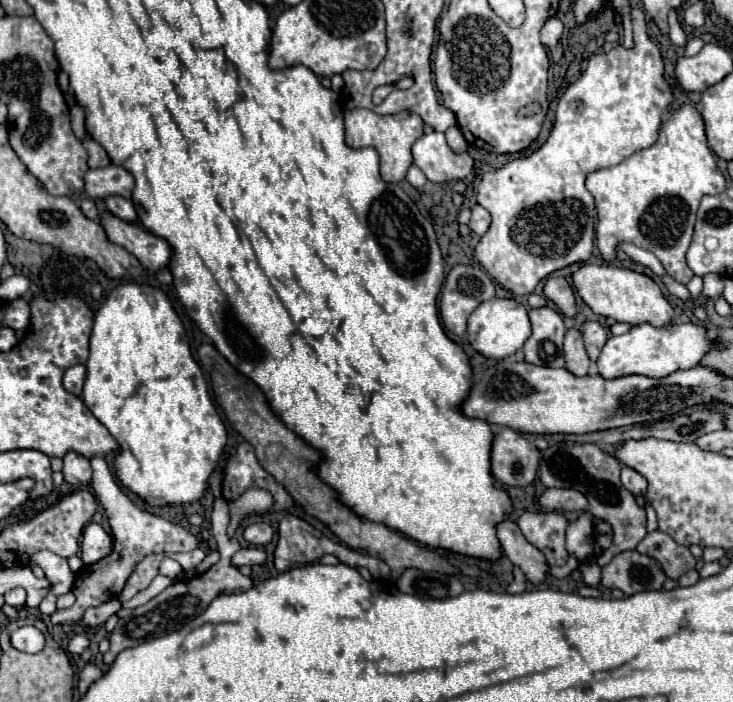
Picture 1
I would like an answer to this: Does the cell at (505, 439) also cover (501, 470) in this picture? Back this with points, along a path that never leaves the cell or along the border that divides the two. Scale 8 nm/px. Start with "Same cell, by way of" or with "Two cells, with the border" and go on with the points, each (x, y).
Same cell, by way of (496, 455)

